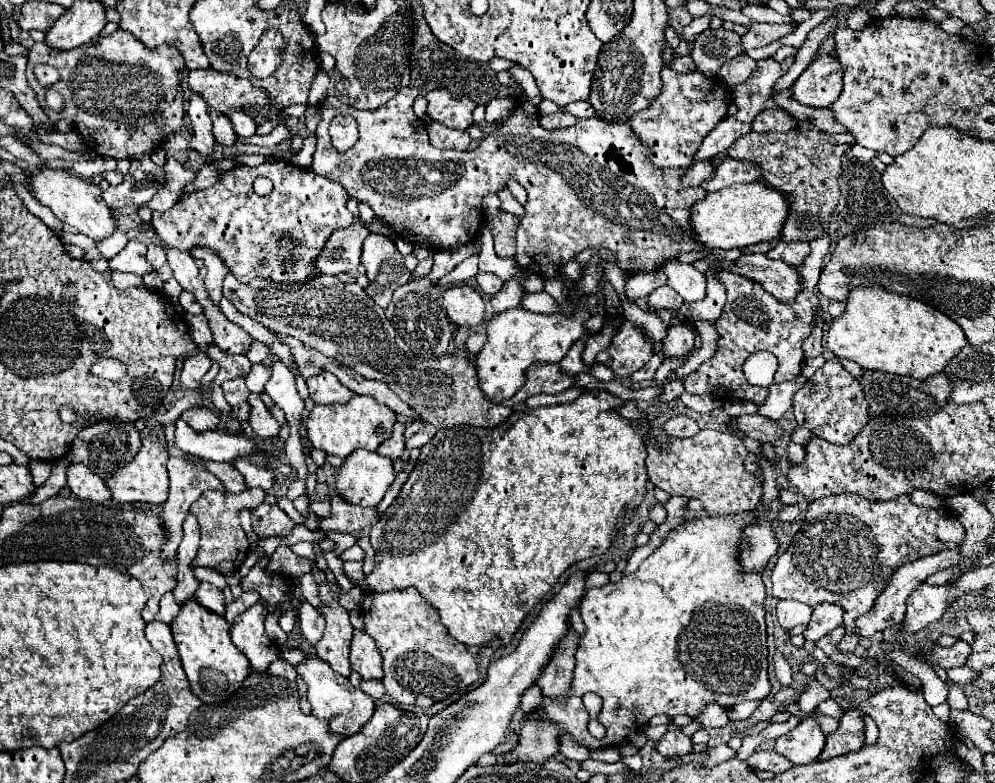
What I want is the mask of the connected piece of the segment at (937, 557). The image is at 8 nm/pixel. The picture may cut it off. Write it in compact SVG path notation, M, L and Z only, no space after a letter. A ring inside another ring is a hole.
M943 550L943 552L937 552L937 554L931 554L931 556L923 556L915 562L909 562L901 568L897 568L897 572L891 576L887 588L883 590L883 594L875 600L871 612L863 614L859 620L857 620L857 628L859 628L859 636L861 638L869 638L871 634L879 632L879 630L885 630L885 628L891 628L891 626L897 626L901 620L903 620L903 614L905 614L905 600L907 596L921 584L925 582L927 576L935 574L935 572L941 572L953 564L959 562L959 551L958 550Z

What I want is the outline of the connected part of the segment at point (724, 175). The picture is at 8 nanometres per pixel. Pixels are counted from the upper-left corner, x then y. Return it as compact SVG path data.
M725 160L717 166L715 176L709 184L703 184L707 192L717 192L721 188L727 188L737 182L755 182L761 176L759 164L751 164L751 160Z

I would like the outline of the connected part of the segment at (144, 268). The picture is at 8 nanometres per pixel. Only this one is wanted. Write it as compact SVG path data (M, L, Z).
M129 240L127 246L109 260L109 266L111 270L117 270L117 272L133 272L133 274L147 274L147 272L153 272L153 268L147 264L145 260L145 244L139 242L139 240Z

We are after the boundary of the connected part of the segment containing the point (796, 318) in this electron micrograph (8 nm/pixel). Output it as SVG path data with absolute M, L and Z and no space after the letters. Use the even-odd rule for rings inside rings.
M823 232L823 236L813 238L809 246L811 246L811 254L807 256L807 260L795 266L801 272L799 276L803 280L803 288L799 288L799 294L791 302L779 302L773 294L763 290L759 282L753 282L745 276L731 274L725 270L719 272L719 280L727 288L727 302L725 302L721 318L715 322L715 328L719 332L717 354L685 378L685 392L691 392L691 394L711 392L721 400L731 398L731 400L749 400L755 404L763 404L769 394L767 388L751 386L743 374L743 364L747 356L759 350L769 350L771 354L777 356L779 360L779 368L775 372L777 384L795 380L799 376L801 364L803 364L801 344L811 334L813 312L819 306L815 286L819 282L819 268L823 268L823 258L831 248L831 238L827 232Z

